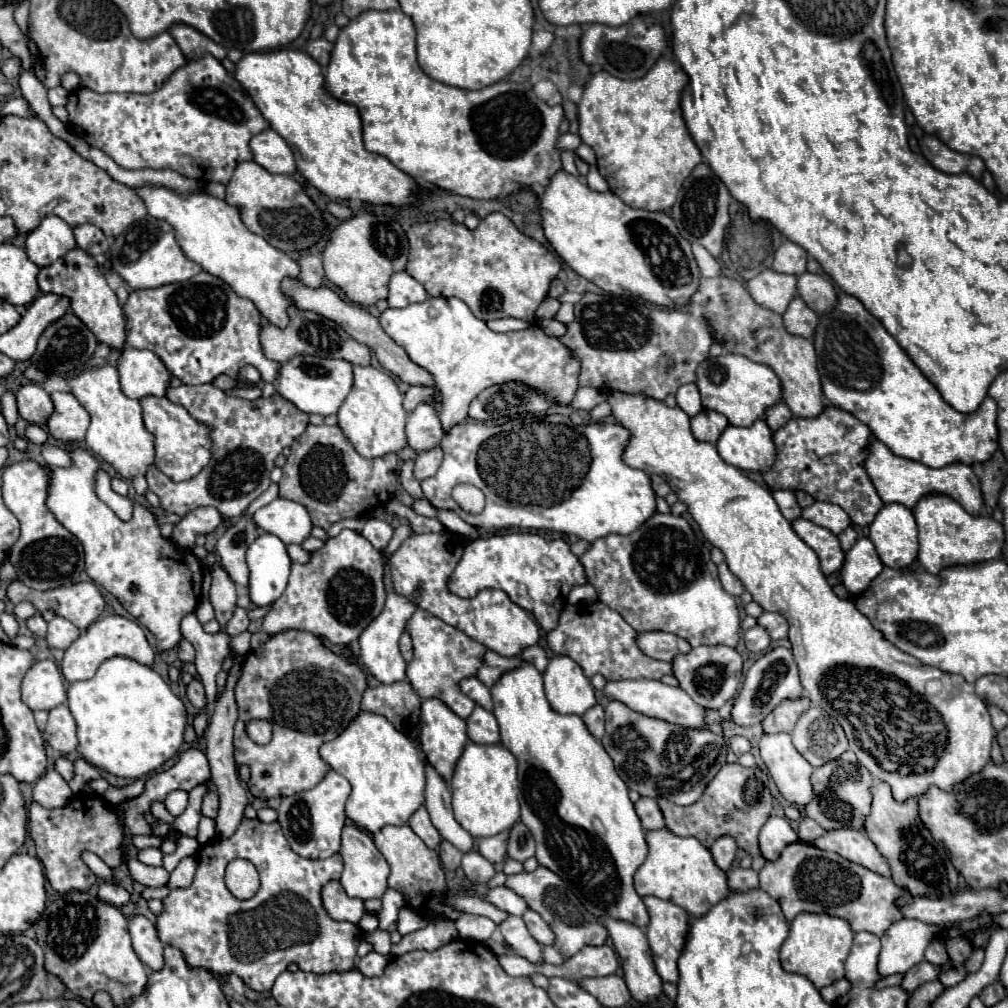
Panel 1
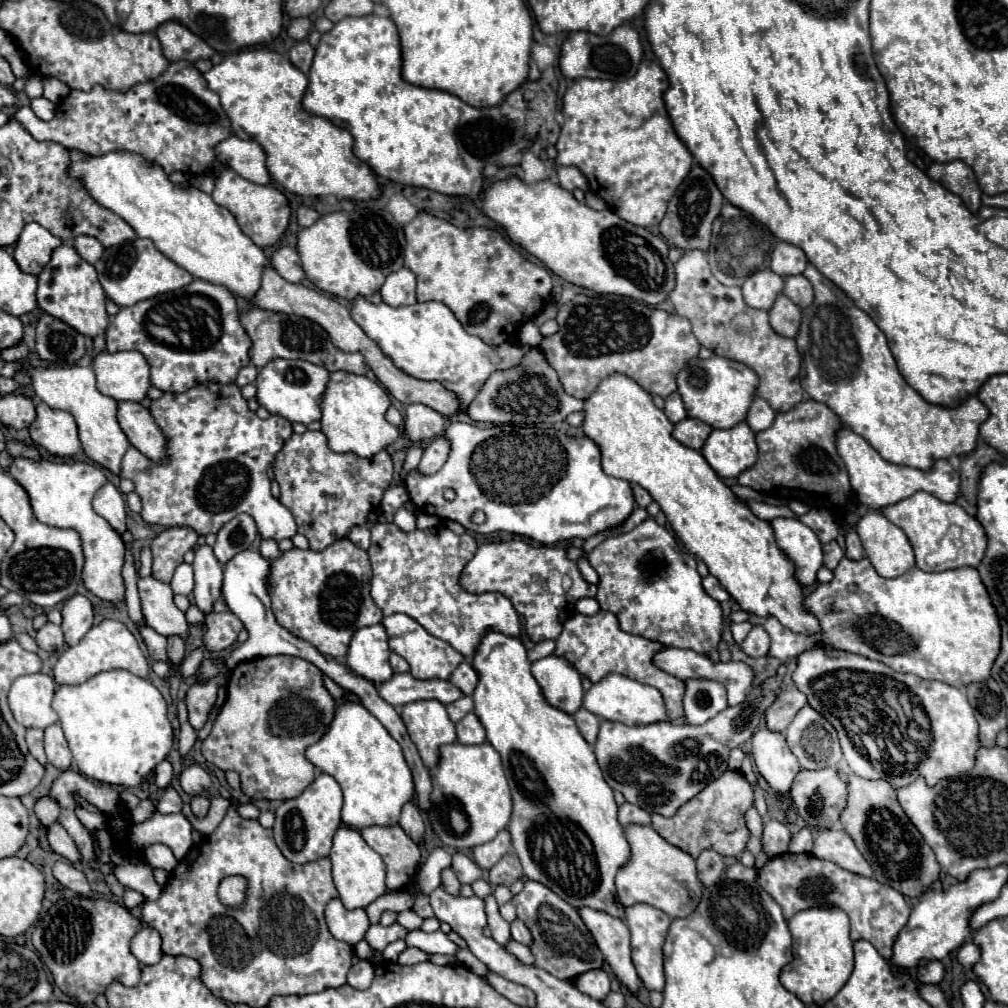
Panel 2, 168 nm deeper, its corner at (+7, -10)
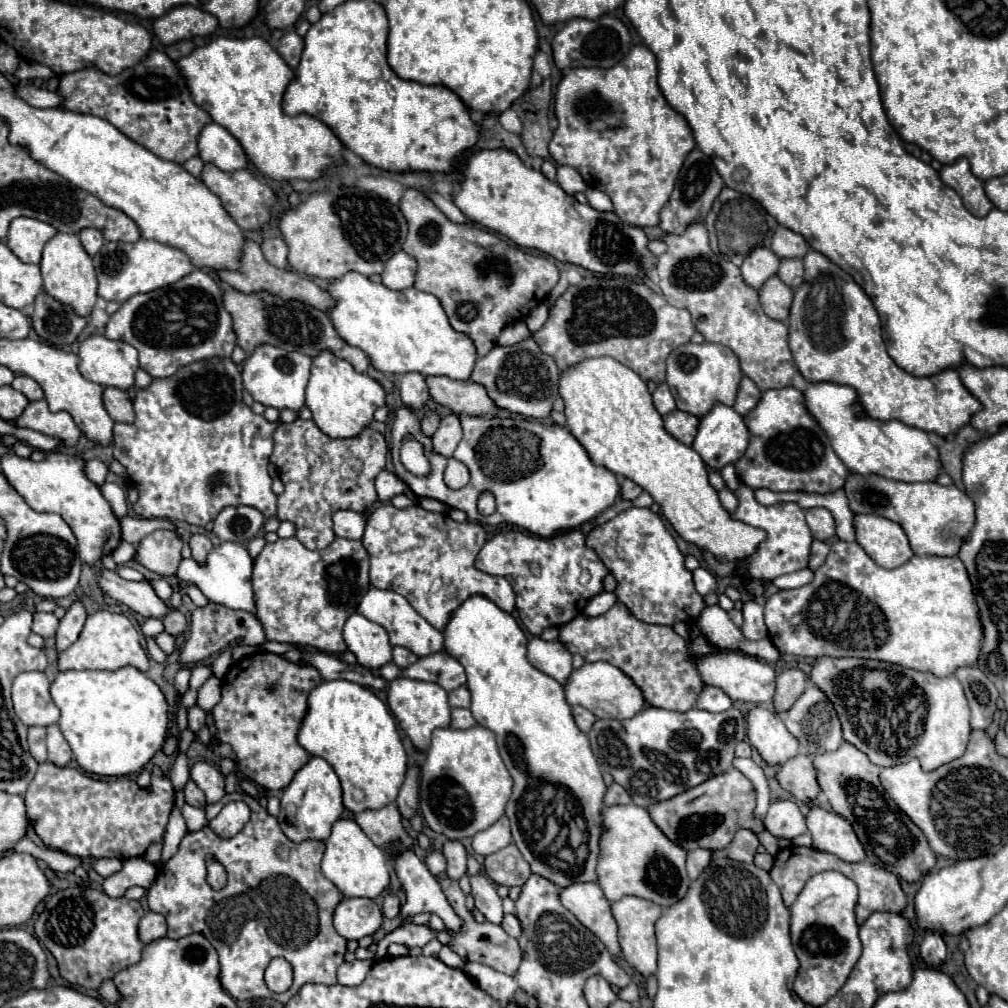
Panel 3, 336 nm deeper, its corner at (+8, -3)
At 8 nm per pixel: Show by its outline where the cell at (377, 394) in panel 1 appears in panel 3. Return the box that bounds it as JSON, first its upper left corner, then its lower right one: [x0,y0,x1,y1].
[307,350,385,438]

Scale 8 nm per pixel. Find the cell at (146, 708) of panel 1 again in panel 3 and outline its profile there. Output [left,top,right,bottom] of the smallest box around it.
[51,666,167,776]

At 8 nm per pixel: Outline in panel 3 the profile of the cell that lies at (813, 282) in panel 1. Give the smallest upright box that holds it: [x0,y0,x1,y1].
[777,258,803,288]

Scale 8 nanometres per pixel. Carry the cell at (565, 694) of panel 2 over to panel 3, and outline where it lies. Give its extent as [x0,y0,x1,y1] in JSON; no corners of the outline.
[527,636,573,684]

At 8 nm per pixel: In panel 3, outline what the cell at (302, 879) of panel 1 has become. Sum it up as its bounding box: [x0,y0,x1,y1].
[147,792,347,1002]

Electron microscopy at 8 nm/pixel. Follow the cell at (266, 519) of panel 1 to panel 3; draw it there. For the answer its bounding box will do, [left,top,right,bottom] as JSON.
[113,358,277,526]

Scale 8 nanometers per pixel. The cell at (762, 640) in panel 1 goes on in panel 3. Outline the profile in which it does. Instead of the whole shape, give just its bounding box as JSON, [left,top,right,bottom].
[741,600,767,640]

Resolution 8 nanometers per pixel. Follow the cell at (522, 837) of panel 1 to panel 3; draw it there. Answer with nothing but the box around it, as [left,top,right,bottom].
[485,844,533,888]

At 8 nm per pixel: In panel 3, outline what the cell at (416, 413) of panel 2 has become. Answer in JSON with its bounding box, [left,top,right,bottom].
[401,372,429,408]

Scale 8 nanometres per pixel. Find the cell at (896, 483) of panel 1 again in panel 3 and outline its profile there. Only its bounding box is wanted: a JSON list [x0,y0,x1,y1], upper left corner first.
[803,382,939,482]

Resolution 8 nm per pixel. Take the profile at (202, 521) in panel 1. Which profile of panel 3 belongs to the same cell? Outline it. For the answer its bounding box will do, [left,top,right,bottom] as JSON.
[133,530,183,578]

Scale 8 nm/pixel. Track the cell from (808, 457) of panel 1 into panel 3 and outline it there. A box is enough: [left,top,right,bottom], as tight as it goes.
[735,386,847,494]

